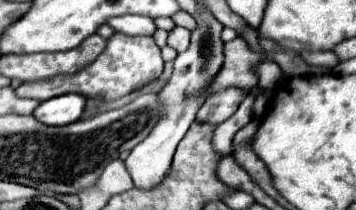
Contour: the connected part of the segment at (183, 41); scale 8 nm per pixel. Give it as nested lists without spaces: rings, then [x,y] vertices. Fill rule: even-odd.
[[[176,26],[168,36],[168,46],[172,46],[180,54],[180,52],[184,52],[188,48],[188,44],[190,44],[190,32],[186,28]]]

